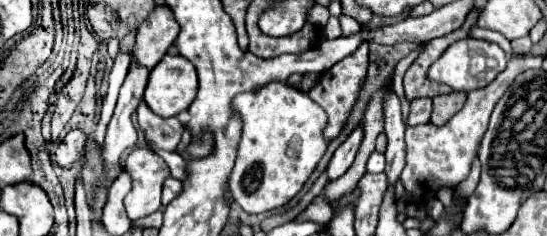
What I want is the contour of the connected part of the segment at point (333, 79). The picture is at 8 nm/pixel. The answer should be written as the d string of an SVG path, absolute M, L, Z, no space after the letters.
M363 43L353 55L345 57L343 61L339 61L331 71L325 71L325 73L319 77L317 85L309 91L309 97L311 97L317 105L321 105L321 107L325 109L325 113L329 115L329 125L325 127L325 129L327 129L325 135L331 137L331 139L336 138L337 135L341 133L341 129L345 127L351 109L355 105L359 93L361 93L361 87L369 65L369 54L369 45Z

